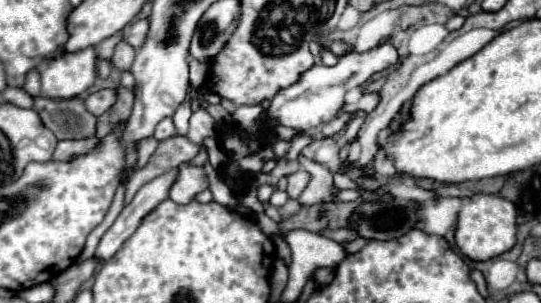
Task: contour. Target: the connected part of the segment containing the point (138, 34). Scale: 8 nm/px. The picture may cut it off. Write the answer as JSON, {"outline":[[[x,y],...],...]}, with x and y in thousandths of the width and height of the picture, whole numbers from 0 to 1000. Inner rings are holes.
{"outline":[[[255,63],[251,76],[244,76],[244,83],[229,102],[229,129],[233,129],[248,162],[255,162],[255,155],[266,142],[270,109],[274,109],[274,63]]]}

